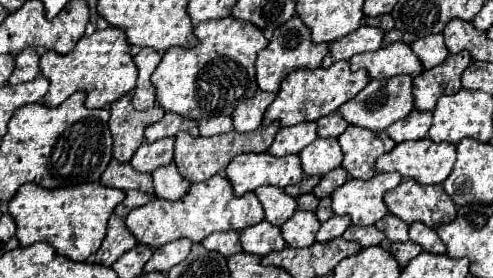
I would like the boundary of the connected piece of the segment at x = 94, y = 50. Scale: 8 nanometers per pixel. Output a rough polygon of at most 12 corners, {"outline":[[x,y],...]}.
{"outline":[[119,27],[81,37],[69,55],[45,51],[43,103],[75,91],[87,107],[133,91],[137,67]]}

